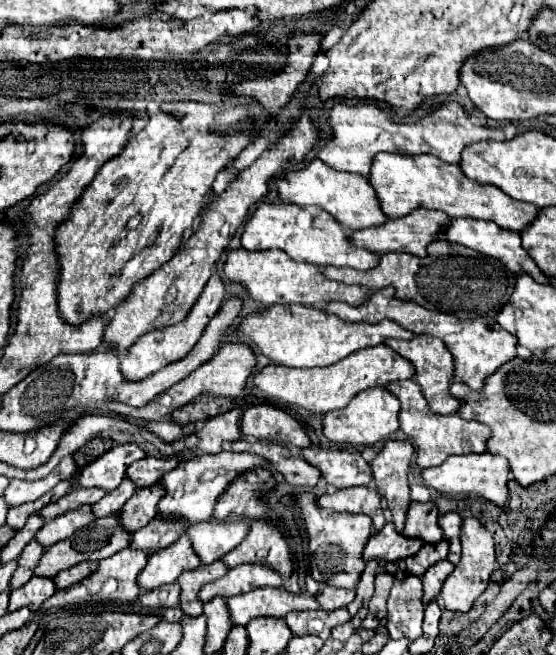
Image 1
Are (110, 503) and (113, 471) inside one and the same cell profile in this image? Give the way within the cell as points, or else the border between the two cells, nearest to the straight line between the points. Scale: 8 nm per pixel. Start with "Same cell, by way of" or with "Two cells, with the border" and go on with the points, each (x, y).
Two cells, with the border (104, 493), (112, 492), (115, 488), (118, 488), (119, 484), (121, 484), (121, 482), (126, 477)

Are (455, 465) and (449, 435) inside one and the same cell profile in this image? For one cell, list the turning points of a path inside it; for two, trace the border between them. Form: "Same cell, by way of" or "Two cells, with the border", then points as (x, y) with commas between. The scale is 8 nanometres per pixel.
Two cells, with the border (419, 469), (438, 466), (439, 464), (445, 462), (445, 460), (452, 455), (482, 454), (483, 452), (487, 451)

